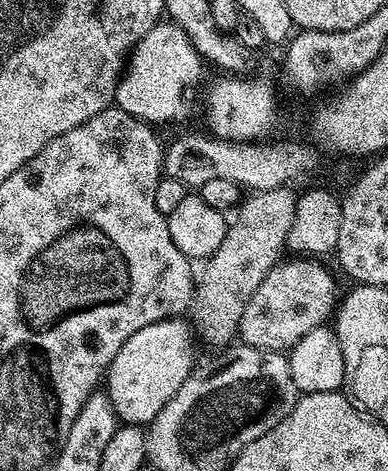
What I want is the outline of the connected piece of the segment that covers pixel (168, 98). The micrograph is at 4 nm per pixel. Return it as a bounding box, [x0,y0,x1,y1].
[115,24,205,126]

